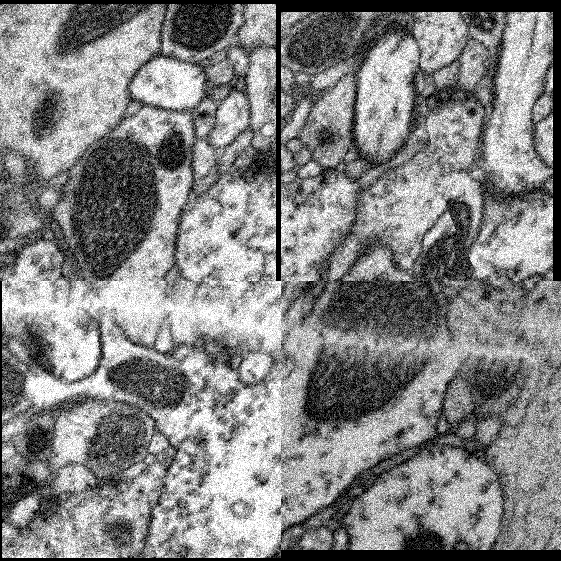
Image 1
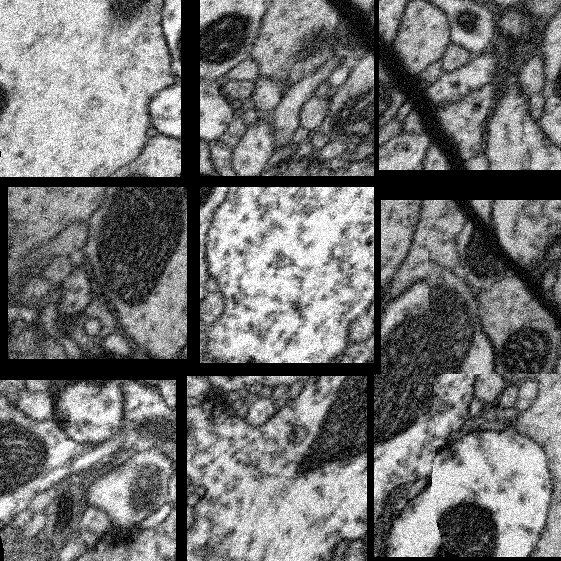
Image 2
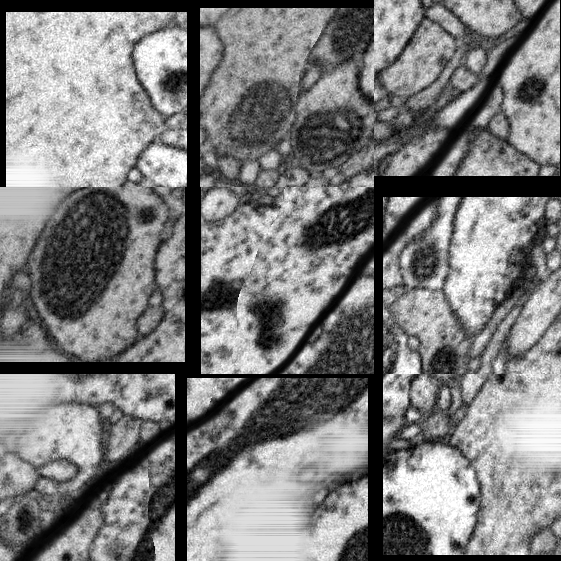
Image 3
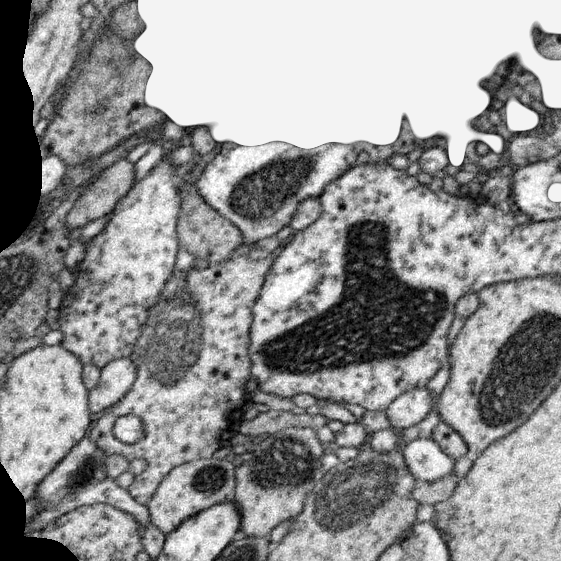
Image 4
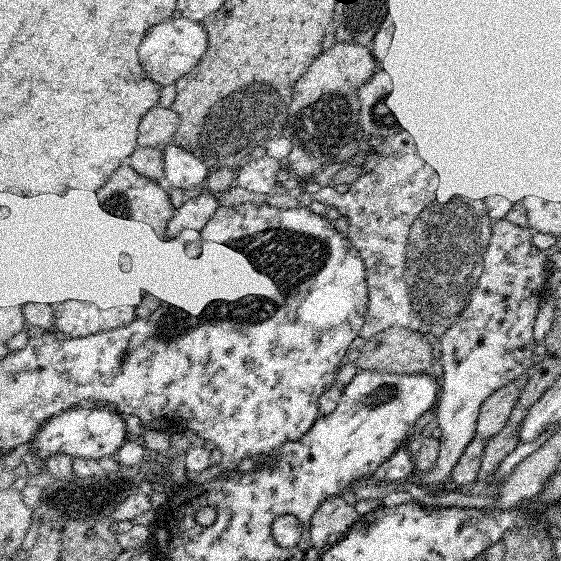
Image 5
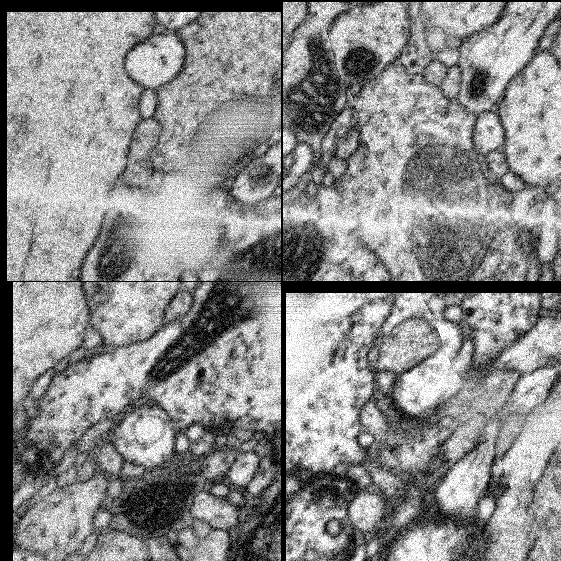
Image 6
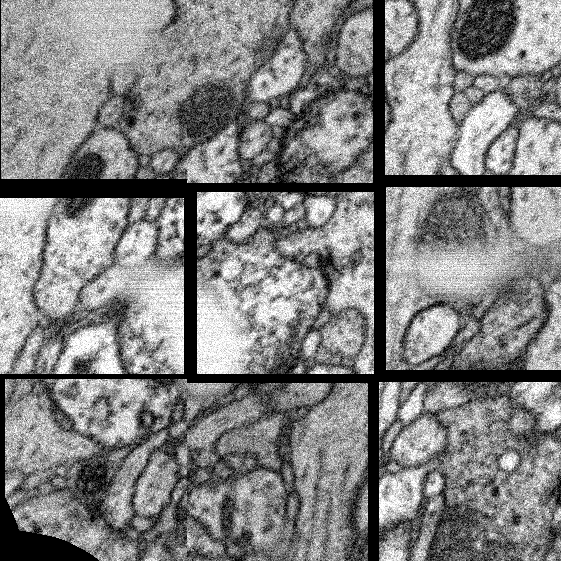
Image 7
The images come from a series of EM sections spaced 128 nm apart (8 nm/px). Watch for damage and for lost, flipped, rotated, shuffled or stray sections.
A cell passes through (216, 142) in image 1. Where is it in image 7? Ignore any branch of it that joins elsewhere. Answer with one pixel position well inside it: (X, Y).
(139, 244)

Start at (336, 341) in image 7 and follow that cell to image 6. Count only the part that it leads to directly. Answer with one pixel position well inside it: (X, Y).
(416, 340)

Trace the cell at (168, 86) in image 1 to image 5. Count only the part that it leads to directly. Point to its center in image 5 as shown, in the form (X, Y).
(184, 171)

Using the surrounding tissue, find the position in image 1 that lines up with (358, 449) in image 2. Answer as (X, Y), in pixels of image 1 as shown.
(335, 420)

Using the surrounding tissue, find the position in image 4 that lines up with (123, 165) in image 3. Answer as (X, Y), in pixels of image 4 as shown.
(474, 473)

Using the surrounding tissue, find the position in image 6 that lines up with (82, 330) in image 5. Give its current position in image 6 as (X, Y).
(122, 340)

